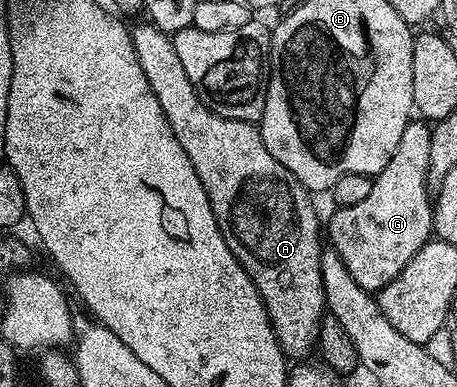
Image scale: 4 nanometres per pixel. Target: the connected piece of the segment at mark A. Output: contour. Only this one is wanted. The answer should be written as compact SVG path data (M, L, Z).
M150 21L134 26L132 32L135 57L139 57L139 65L151 85L151 93L159 97L163 117L167 117L179 145L183 145L183 153L191 157L191 165L195 165L195 173L199 173L199 181L203 181L203 189L207 189L207 201L211 201L219 233L223 233L227 249L235 253L239 265L247 277L251 277L255 289L260 293L282 351L289 357L308 356L305 354L318 346L321 320L326 314L321 276L323 223L317 220L317 211L309 200L312 199L310 192L286 167L279 165L271 153L267 153L267 145L263 145L258 124L223 117L202 101L187 73L183 73L183 65L168 34Z

